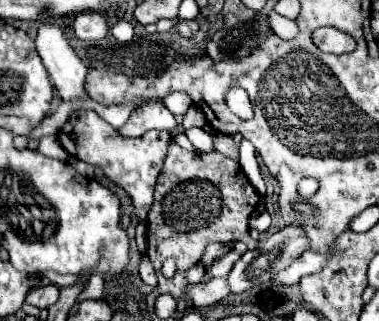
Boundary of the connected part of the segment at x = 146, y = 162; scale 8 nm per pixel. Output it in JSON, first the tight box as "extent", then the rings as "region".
{"extent":[58,109,172,221],"region":[[[78,109],[70,115],[68,127],[58,133],[58,139],[62,147],[72,155],[78,157],[90,165],[96,165],[104,171],[104,175],[122,187],[134,201],[136,207],[136,217],[140,221],[146,219],[146,211],[152,205],[152,193],[156,185],[156,177],[162,171],[162,163],[168,151],[168,145],[172,141],[170,131],[148,131],[140,139],[126,139],[118,135],[118,131],[108,125],[102,117],[98,117],[94,111],[88,109]]]}

